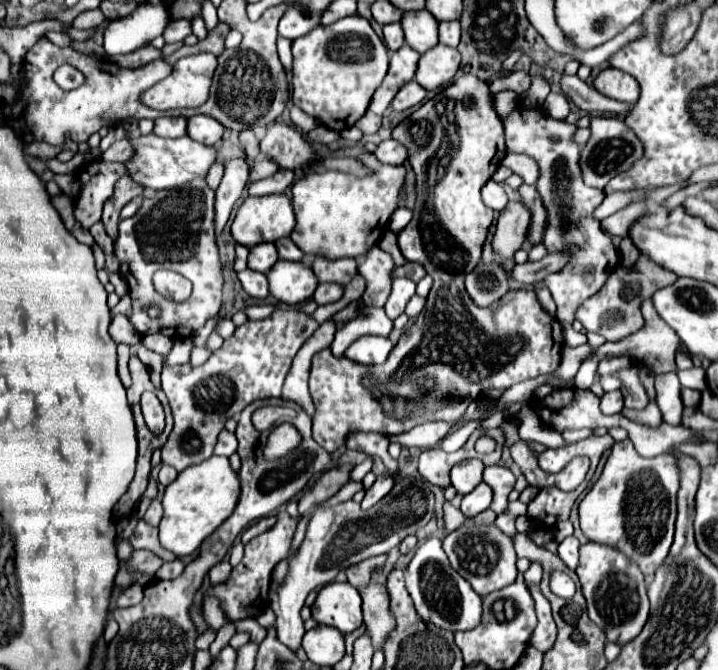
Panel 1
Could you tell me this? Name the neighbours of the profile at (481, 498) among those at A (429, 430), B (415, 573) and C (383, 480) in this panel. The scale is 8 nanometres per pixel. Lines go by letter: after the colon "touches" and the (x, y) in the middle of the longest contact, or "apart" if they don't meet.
A: apart
B: apart
C: apart

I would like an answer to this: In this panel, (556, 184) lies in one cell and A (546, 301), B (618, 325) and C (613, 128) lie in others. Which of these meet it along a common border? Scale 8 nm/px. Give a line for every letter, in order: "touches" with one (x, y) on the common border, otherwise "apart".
A: touches (551, 296)
B: touches (597, 291)
C: touches (582, 176)

